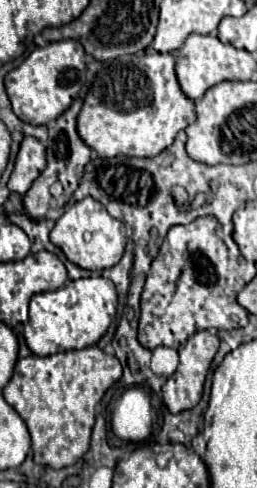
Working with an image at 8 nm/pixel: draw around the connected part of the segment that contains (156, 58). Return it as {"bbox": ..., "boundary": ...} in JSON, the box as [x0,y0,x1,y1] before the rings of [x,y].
{"bbox":[77,48,195,158],"boundary":[[[151,48],[143,54],[101,64],[91,78],[77,116],[81,140],[103,158],[153,158],[169,148],[177,132],[185,130],[195,120],[195,106],[181,92],[173,68],[175,58],[171,54],[161,54]]]}

